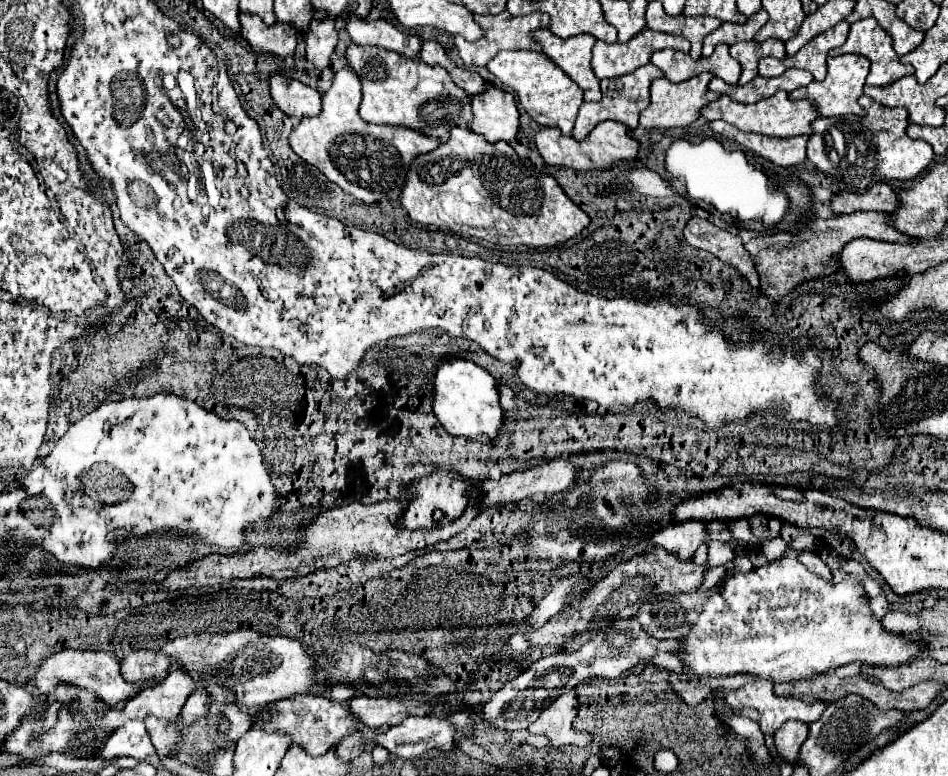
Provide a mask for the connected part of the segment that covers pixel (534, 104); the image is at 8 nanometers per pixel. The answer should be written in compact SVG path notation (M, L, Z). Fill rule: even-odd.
M499 51L487 69L503 83L503 87L515 91L523 109L543 127L557 127L563 135L571 135L577 119L577 111L583 103L583 91L543 53L539 51Z

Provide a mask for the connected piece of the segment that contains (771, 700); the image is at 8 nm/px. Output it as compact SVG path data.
M761 679L755 683L747 683L747 685L739 687L737 691L729 691L725 699L731 707L757 709L761 715L759 727L761 727L763 735L773 735L777 731L777 727L789 719L799 719L809 725L809 723L817 721L827 707L827 703L823 703L819 699L805 703L793 695L779 697L773 693L773 689L769 685L763 685Z

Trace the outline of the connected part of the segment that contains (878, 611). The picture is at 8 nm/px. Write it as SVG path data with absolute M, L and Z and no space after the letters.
M881 592L880 595L875 597L874 599L871 599L870 607L875 617L877 617L877 619L879 620L882 620L889 610L889 604L884 592Z

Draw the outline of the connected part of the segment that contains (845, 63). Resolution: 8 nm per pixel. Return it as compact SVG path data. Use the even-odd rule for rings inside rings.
M841 55L827 57L827 77L823 81L813 81L807 87L795 89L789 93L789 99L811 99L819 117L835 117L835 115L863 115L865 111L859 107L857 99L863 95L865 77L869 73L869 61L859 55Z

